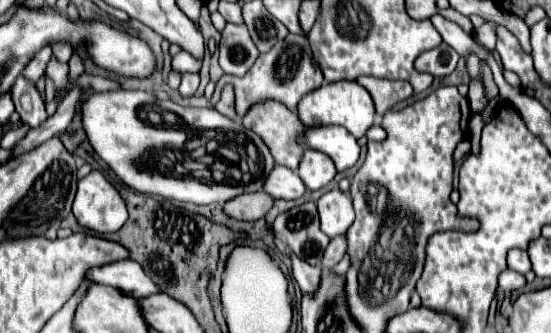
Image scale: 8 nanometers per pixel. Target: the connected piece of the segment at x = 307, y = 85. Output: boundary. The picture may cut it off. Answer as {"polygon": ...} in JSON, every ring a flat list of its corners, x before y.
{"polygon":[[288,35,282,43,276,43,274,49,270,49,268,53,262,53,256,63,252,65,252,69,242,75,242,77,232,77,232,75,222,75,216,83,216,91,210,99,210,103,214,105,220,99,220,91,226,83,234,85,236,91,236,111,242,117,252,105,266,101,266,99,274,99,284,103,290,111,296,111,300,99,304,95,308,95,310,91,318,89,320,85,324,85,324,77,322,71,318,69,318,65,314,63,312,55,310,55,310,47,308,47,308,39,304,35]]}

